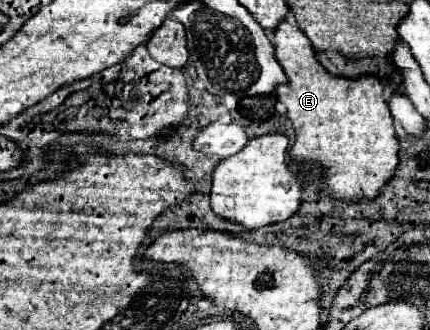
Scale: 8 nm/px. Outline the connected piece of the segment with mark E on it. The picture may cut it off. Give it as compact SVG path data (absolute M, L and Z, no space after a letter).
M280 22L276 28L278 32L272 34L272 44L276 50L276 58L280 66L284 68L288 76L288 84L282 84L276 88L278 100L286 104L288 118L292 122L296 142L290 148L290 158L294 164L316 164L322 168L324 180L320 194L332 196L342 202L362 202L362 200L374 200L380 196L382 188L388 184L388 180L394 176L394 170L398 166L398 138L394 132L394 120L390 114L390 108L384 100L382 84L376 76L360 76L360 78L340 78L332 76L314 56L314 48L306 34L302 34L296 26L290 22Z

